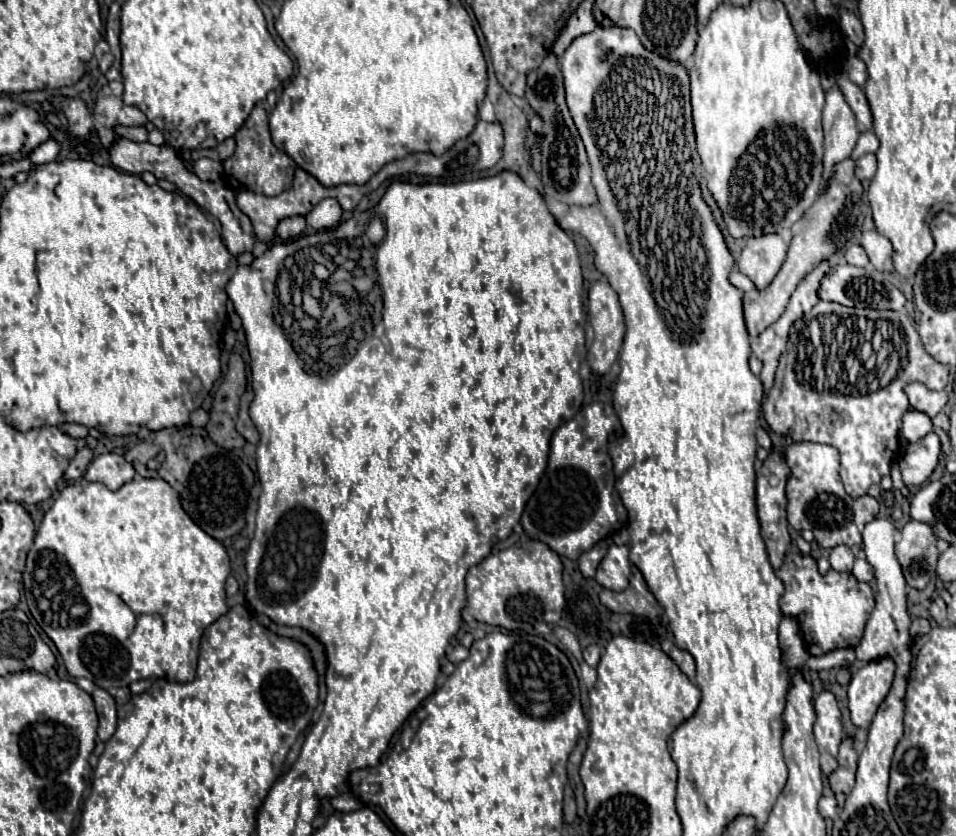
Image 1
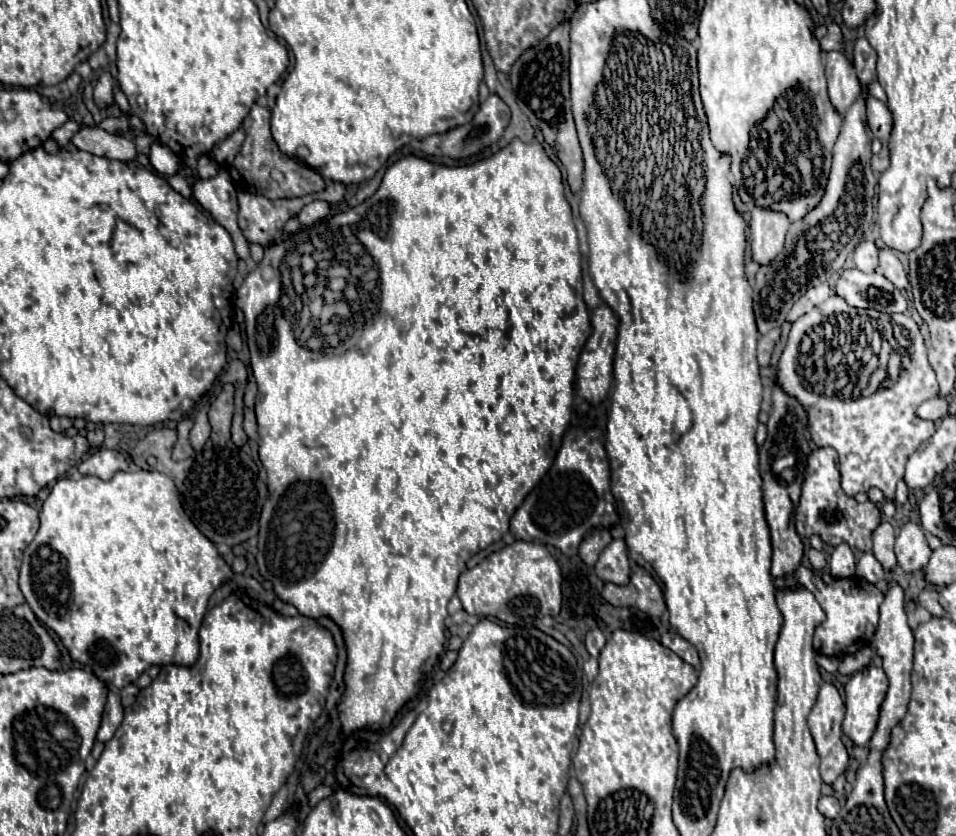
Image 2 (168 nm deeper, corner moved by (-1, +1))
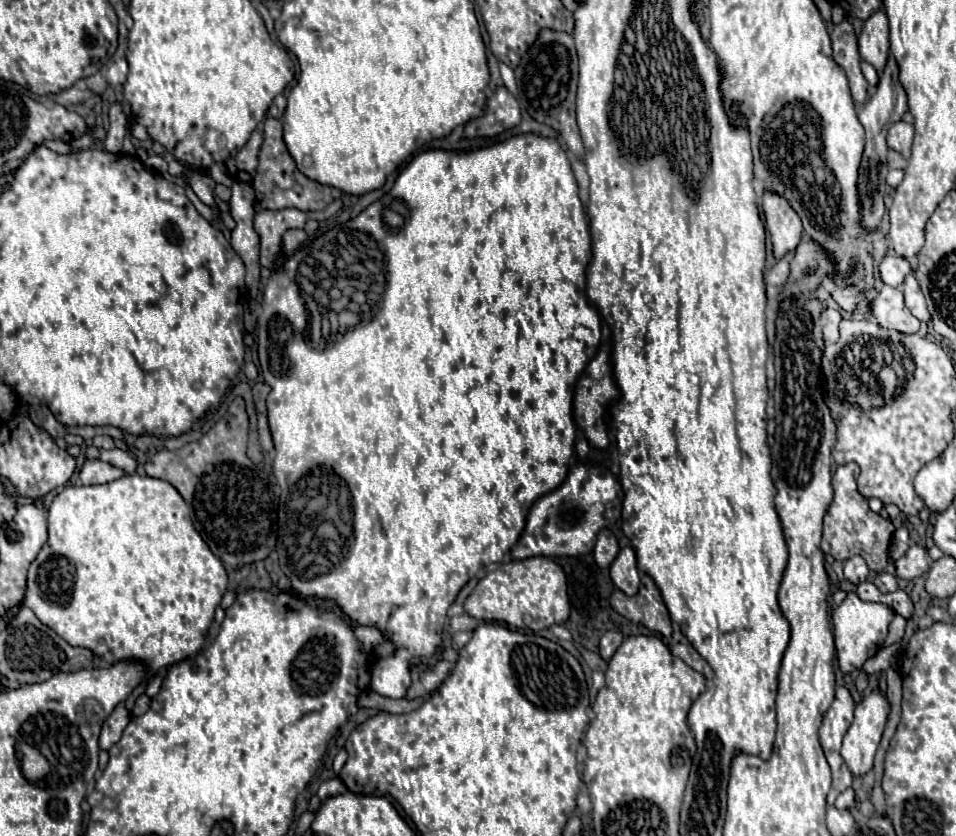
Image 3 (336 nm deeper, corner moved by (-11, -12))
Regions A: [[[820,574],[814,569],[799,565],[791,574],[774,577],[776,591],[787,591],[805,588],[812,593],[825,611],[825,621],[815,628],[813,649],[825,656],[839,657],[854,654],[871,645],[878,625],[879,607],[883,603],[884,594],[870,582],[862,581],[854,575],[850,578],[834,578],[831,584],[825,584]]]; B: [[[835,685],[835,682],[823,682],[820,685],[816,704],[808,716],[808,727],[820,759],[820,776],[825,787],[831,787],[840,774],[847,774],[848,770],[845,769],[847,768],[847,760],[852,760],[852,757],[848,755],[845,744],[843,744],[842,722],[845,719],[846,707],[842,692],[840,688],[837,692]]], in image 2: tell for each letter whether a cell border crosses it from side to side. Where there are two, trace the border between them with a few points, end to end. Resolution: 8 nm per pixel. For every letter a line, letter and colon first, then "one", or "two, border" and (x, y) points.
A: one
B: one

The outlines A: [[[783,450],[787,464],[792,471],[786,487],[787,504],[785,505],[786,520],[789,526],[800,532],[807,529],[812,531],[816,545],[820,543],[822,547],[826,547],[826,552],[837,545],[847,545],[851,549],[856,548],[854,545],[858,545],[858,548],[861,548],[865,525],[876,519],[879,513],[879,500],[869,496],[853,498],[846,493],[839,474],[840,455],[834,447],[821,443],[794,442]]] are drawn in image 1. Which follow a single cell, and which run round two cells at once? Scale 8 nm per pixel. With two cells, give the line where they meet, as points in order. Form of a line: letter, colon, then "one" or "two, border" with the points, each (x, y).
A: one

